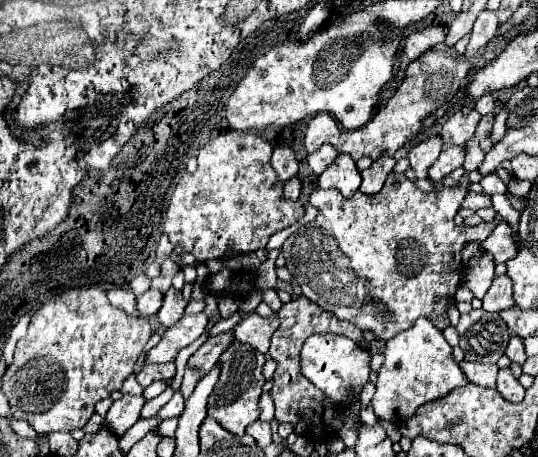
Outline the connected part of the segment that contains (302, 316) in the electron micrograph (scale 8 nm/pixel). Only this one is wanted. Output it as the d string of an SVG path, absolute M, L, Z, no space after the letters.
M299 297L299 299L291 299L289 303L285 303L279 309L279 327L275 329L273 337L271 337L271 345L269 345L269 355L277 361L277 371L273 375L273 389L271 389L271 397L275 403L275 419L277 421L287 421L287 423L297 423L297 415L303 415L309 423L309 435L317 437L319 441L325 441L329 435L335 435L339 431L339 427L345 423L345 409L337 407L335 403L331 403L309 379L305 379L299 371L299 353L301 347L305 343L305 339L311 333L327 333L333 331L337 335L345 335L353 341L361 341L359 335L359 327L349 323L349 321L341 321L337 319L333 313L323 311L317 303L309 301L307 297Z

